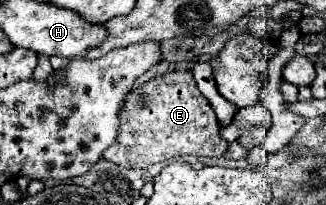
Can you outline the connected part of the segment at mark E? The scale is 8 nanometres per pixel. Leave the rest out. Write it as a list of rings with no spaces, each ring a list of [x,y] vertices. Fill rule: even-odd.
[[[173,70],[133,88],[125,96],[119,114],[119,136],[103,152],[103,156],[123,168],[149,168],[157,162],[176,160],[177,156],[221,156],[227,152],[229,142],[221,138],[217,116],[199,92],[191,70]]]

